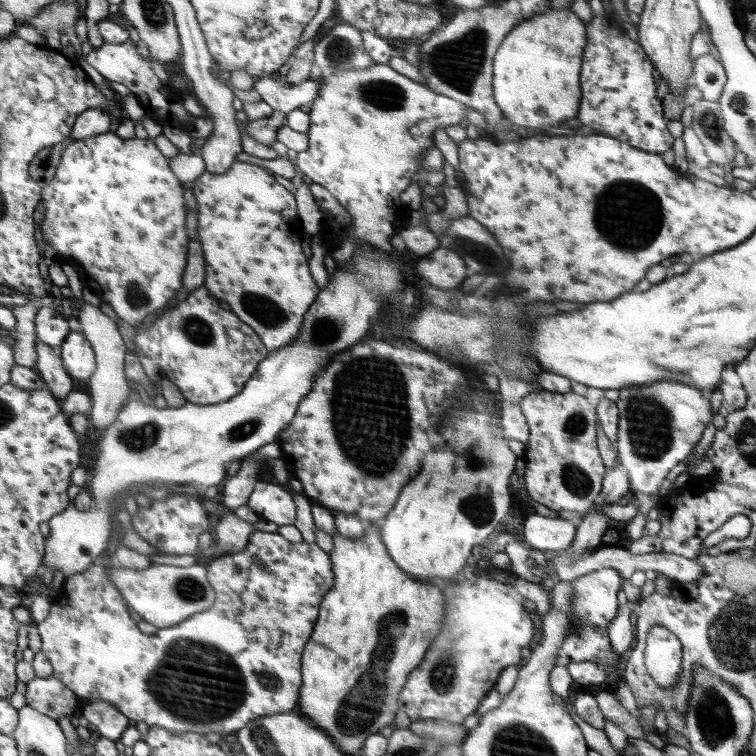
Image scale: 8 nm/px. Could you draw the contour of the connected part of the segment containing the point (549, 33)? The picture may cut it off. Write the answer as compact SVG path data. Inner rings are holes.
M549 8L517 24L494 56L495 101L504 118L524 128L550 128L578 114L586 28L570 8Z

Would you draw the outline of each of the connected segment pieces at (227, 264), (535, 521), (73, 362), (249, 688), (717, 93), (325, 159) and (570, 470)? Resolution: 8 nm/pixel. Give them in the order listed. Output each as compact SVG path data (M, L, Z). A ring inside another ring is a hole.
M234 161L232 166L222 174L212 174L211 172L204 171L194 180L194 186L192 186L191 189L194 193L194 198L196 198L196 204L198 205L198 210L196 210L196 212L198 213L200 244L203 247L204 259L207 260L207 277L203 286L210 291L210 294L214 294L220 301L226 302L240 319L248 323L248 326L251 326L270 352L282 349L283 346L286 345L292 345L292 342L296 342L296 338L300 338L300 330L303 329L303 318L306 316L308 309L314 304L316 297L318 297L319 293L322 291L318 285L316 285L314 279L312 279L308 258L304 255L302 246L300 245L304 237L302 236L303 224L298 218L295 196L280 185L268 170L241 161Z
M524 513L522 536L531 549L543 552L565 551L574 544L578 532L576 521L561 517L544 517L538 513Z
M72 332L62 346L63 359L68 372L80 382L90 384L97 369L95 346L83 332Z
M252 532L249 536L248 544L244 550L234 554L215 556L208 564L207 578L212 582L216 590L217 600L212 605L212 610L206 610L194 614L186 621L180 622L180 626L170 626L160 630L158 634L144 634L130 614L130 606L125 596L111 579L109 569L100 561L92 565L84 572L69 576L64 582L62 590L54 597L50 614L45 621L38 624L39 632L42 636L42 650L50 657L55 668L55 678L62 680L71 690L76 692L78 697L87 699L87 702L108 701L114 703L122 713L136 721L144 722L152 726L167 728L174 734L184 734L185 732L196 734L232 734L238 732L250 723L252 718L258 716L268 716L268 714L282 714L288 712L296 706L300 696L298 692L302 688L302 678L300 678L300 662L302 662L303 650L309 641L310 635L314 632L314 625L319 615L319 606L325 594L333 588L335 584L335 574L332 574L331 555L324 549L320 550L316 543L302 541L294 544L282 538L276 532Z
M712 52L698 56L694 60L693 86L702 92L704 101L718 102L727 81L724 67Z
M373 62L366 68L339 70L338 72L333 72L328 77L323 77L323 85L319 90L318 97L316 97L316 100L312 103L310 113L308 113L311 119L311 126L307 132L309 145L305 151L297 154L294 165L296 165L298 170L302 170L312 182L322 185L326 190L329 190L330 194L338 200L340 205L350 212L352 219L354 219L354 222L352 222L352 231L350 231L348 237L344 238L345 241L341 240L330 249L332 252L330 256L332 256L335 261L350 263L354 253L354 244L368 243L376 248L385 250L385 252L393 250L390 244L390 238L394 235L398 235L402 230L409 227L411 222L410 216L405 214L406 207L400 199L400 194L416 179L419 170L421 170L425 150L435 145L433 138L434 131L438 130L438 128L445 129L447 126L452 126L452 124L465 124L467 120L466 108L466 104L461 103L459 100L448 98L448 95L438 94L426 85L398 73L396 70L392 69L388 63L380 64Z
M550 392L529 393L520 402L529 426L529 444L524 456L527 494L548 508L587 512L600 494L605 462L598 454L598 412L585 395Z

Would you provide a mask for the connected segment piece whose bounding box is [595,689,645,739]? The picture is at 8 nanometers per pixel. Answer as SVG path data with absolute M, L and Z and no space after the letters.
M612 689L596 694L595 698L605 720L616 723L616 726L627 732L629 738L644 739L645 732L640 723L619 703Z

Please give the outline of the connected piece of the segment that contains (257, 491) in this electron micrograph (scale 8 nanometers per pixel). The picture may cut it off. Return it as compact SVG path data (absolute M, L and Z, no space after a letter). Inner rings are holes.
M260 480L255 484L247 504L258 517L278 526L294 524L296 520L296 505L292 493L287 487L272 484L269 480Z

